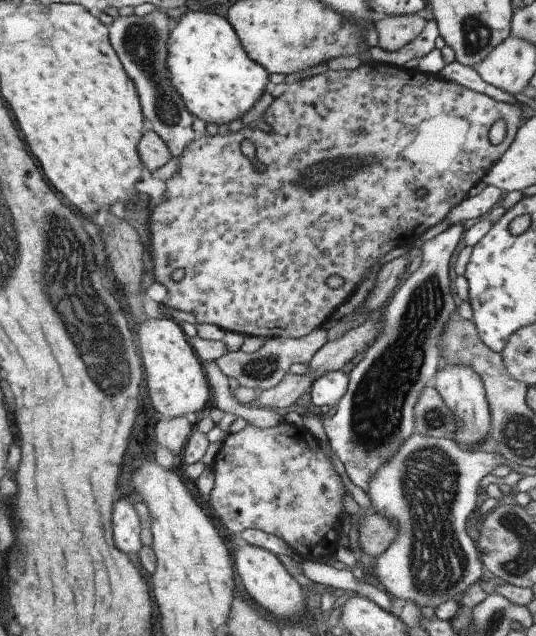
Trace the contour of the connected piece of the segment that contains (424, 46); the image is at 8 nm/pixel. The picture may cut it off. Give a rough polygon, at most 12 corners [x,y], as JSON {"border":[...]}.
{"border":[[430,20],[423,31],[399,51],[373,47],[371,62],[398,66],[422,58],[434,49],[439,36],[437,23]]}

